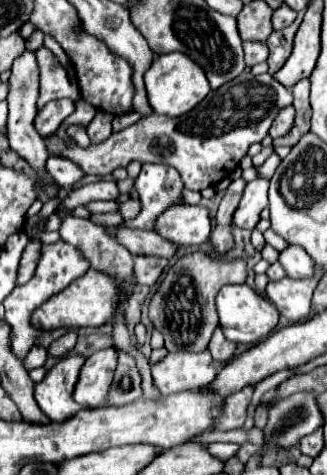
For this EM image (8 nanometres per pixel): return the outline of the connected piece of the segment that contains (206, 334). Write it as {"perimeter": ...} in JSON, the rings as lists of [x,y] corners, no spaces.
{"perimeter":[[[205,251],[185,253],[169,267],[159,289],[149,301],[149,319],[163,333],[167,351],[203,351],[209,345],[209,351],[215,361],[227,363],[235,353],[235,343],[227,341],[223,331],[217,327],[219,317],[215,309],[215,297],[219,289],[227,283],[245,283],[247,281],[247,261],[245,259],[223,259],[209,255]]]}

